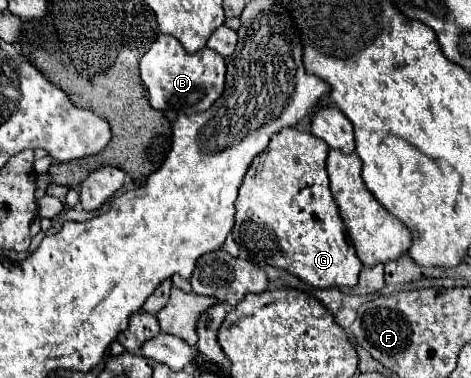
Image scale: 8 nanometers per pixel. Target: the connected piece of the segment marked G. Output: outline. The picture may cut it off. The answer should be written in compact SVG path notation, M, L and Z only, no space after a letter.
M286 127L276 133L270 145L252 161L250 169L246 171L238 199L234 203L236 215L232 237L240 247L248 251L254 261L286 269L318 289L326 289L332 285L354 287L358 283L362 263L356 257L354 245L348 243L346 225L330 191L330 181L326 173L328 149L330 147L322 139L296 127Z

